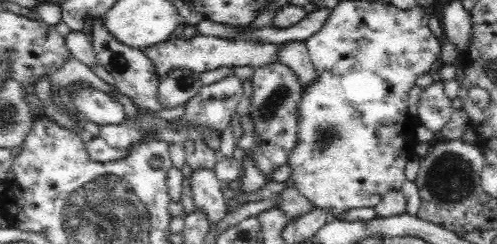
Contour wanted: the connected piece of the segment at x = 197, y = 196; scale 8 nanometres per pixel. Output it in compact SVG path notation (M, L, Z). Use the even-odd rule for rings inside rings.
M198 168L190 176L191 192L195 208L199 208L210 221L211 226L220 223L228 210L222 195L224 184L216 177L212 168Z

